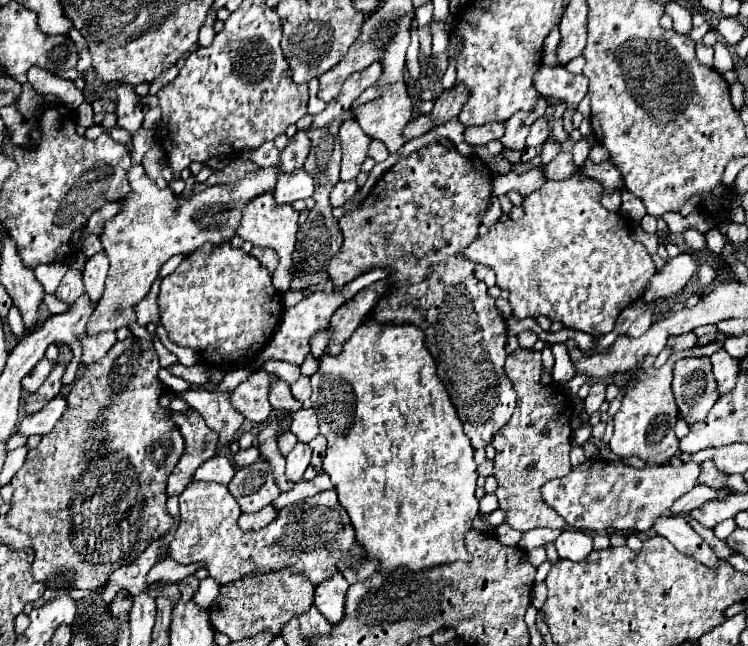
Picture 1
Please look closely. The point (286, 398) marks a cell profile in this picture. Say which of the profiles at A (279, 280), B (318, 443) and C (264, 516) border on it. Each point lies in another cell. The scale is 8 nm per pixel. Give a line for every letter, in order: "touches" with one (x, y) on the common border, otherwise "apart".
A: apart
B: apart
C: apart

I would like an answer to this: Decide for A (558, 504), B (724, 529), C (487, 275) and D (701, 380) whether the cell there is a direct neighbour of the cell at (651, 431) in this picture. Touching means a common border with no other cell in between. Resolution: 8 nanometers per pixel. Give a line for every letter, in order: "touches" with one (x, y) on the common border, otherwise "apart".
A: touches (656, 463)
B: apart
C: apart
D: touches (673, 377)

